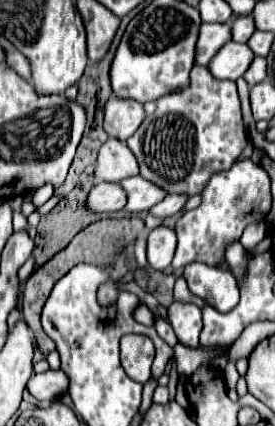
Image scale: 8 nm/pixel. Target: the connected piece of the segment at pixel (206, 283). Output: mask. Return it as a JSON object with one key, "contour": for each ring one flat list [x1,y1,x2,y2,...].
{"contour":[[193,262,183,271,189,291,201,297,217,311,231,311,239,303,239,287,229,271]]}

